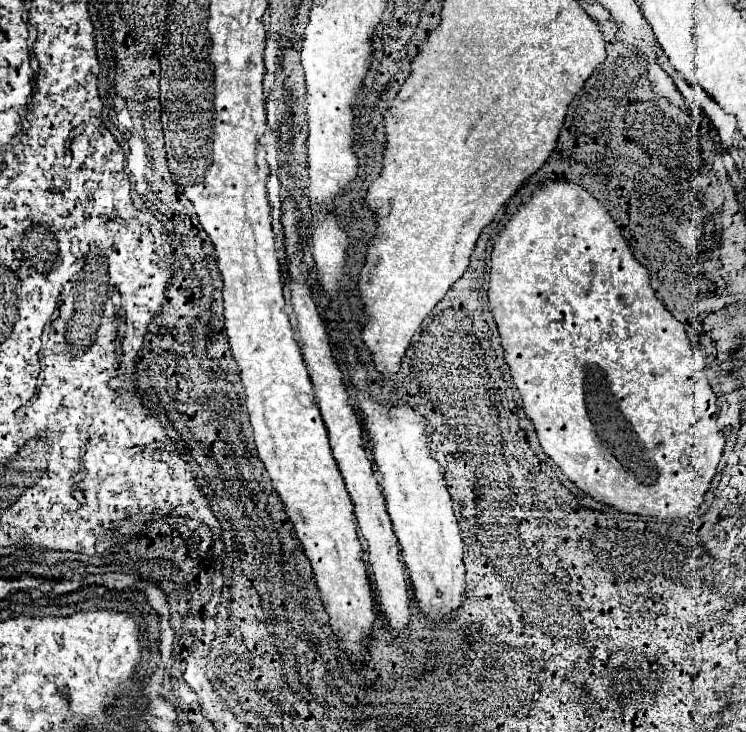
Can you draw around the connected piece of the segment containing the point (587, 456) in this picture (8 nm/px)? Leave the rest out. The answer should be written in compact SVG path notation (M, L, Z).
M546 182L544 186L540 186L530 202L526 202L510 218L494 244L488 300L500 330L500 344L506 352L506 362L512 368L514 382L522 394L522 408L534 422L540 446L556 462L556 466L562 468L564 476L598 502L614 506L616 510L660 520L690 518L694 514L694 508L704 502L704 494L716 474L716 466L724 450L724 438L720 436L720 430L716 426L714 392L710 390L710 384L706 380L702 356L694 354L684 326L656 298L650 286L650 272L634 258L628 242L610 218L608 210L600 206L600 202L590 192L576 184Z

